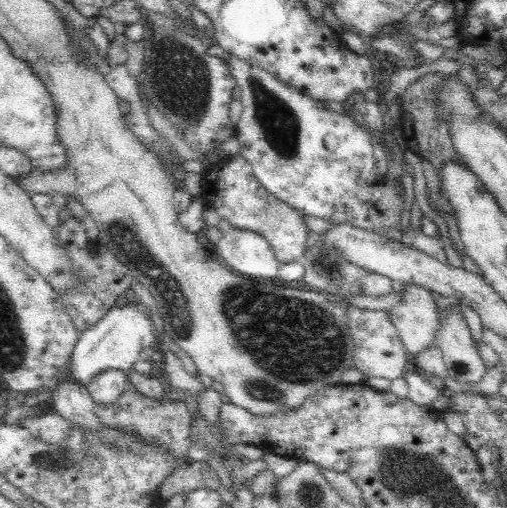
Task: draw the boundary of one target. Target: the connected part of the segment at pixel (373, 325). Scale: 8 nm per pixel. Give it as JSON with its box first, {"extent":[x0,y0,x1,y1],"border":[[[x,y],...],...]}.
{"extent":[345,306,408,381],"border":[[[346,306],[345,313],[351,336],[356,343],[353,368],[359,370],[364,376],[378,376],[391,381],[402,376],[405,364],[408,362],[406,348],[399,337],[399,331],[391,321],[389,311]]]}

